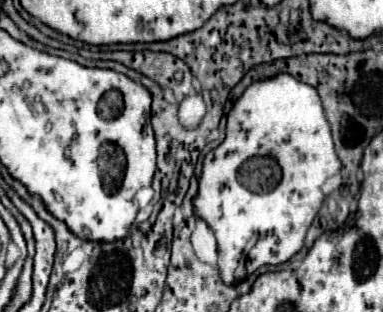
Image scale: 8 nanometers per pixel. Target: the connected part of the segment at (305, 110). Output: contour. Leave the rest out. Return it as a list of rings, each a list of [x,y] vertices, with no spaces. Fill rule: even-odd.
[[[285,72],[253,82],[241,98],[233,102],[227,116],[225,140],[205,156],[199,192],[193,200],[195,214],[201,214],[217,238],[223,282],[235,284],[263,264],[281,264],[287,262],[291,254],[297,254],[303,246],[307,228],[325,200],[321,186],[327,178],[339,174],[339,170],[341,162],[335,154],[331,126],[325,118],[317,90]],[[237,184],[247,190],[237,190]]]

